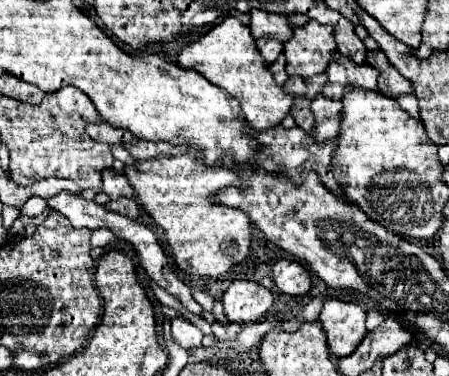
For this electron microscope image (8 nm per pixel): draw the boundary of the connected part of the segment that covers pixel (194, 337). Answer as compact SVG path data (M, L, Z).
M174 317L170 325L172 325L172 337L180 347L192 349L192 347L202 345L202 337L204 337L202 331L196 325L188 323L184 317Z

